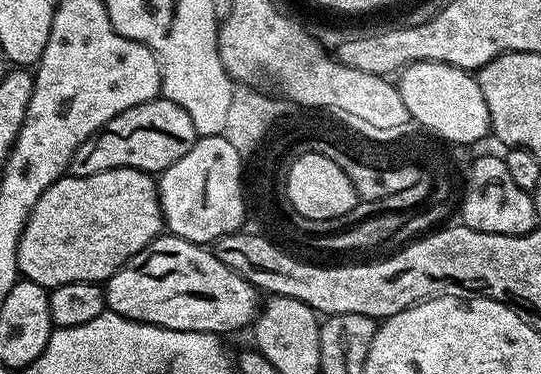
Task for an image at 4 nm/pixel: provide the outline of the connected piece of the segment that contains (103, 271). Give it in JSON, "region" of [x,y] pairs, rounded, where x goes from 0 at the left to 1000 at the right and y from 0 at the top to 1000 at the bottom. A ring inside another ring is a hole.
{"region":[[[216,447],[163,473],[124,465],[67,537],[33,658],[41,746],[98,773],[133,751],[189,757],[301,626],[299,551],[283,465]]]}

